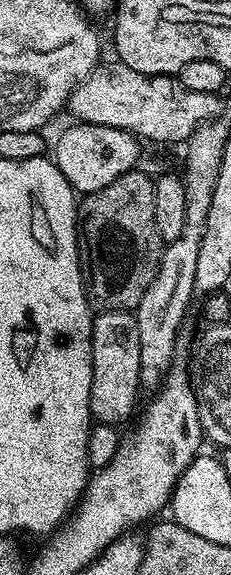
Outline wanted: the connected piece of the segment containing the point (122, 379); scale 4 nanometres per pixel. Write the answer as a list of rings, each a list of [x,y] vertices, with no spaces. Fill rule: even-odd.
[[[101,312],[93,319],[93,383],[89,397],[89,413],[98,423],[120,427],[137,406],[137,393],[142,393],[139,374],[139,336],[137,319],[125,312]]]

